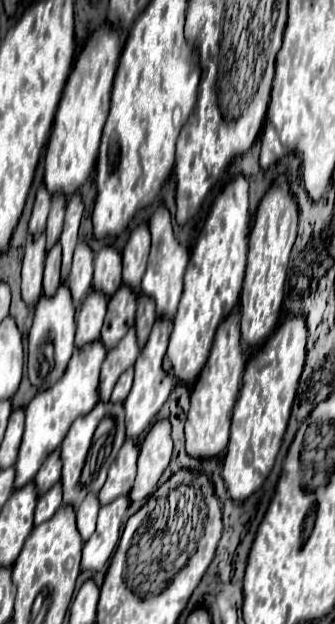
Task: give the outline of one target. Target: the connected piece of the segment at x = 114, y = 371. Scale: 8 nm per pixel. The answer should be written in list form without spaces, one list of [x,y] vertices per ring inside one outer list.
[[[130,329],[130,333],[126,333],[126,337],[118,343],[118,349],[110,349],[104,359],[102,373],[100,373],[100,387],[98,387],[102,403],[110,401],[118,377],[136,363],[138,355],[140,355],[140,347],[136,343],[136,329]]]

